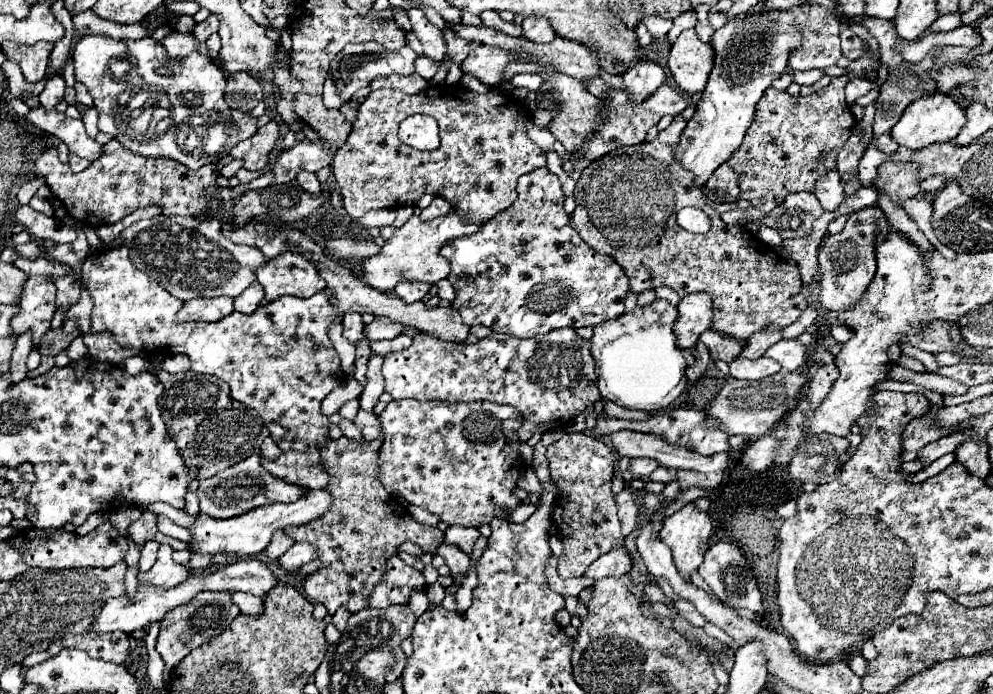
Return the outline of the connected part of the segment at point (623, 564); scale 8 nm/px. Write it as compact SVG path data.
M611 548L587 568L587 578L599 580L609 574L625 574L631 570L631 556L623 548Z

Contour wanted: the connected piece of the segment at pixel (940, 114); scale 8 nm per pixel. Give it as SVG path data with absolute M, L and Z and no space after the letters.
M933 94L931 98L919 98L919 102L913 102L903 116L899 118L899 122L891 128L891 138L899 144L905 146L909 150L921 150L933 142L951 142L965 120L965 110L951 98L945 94Z

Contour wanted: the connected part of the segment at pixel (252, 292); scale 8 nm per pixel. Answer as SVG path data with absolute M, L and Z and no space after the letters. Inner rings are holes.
M253 282L239 298L235 298L235 310L241 314L253 314L253 310L257 310L257 306L263 302L263 286L259 282Z

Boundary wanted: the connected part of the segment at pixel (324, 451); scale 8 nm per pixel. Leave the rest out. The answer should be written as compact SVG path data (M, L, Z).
M342 436L319 448L321 466L331 476L327 492L331 494L333 504L313 522L283 528L293 542L309 542L317 550L317 558L323 566L303 580L303 590L309 602L321 602L329 614L335 614L339 606L345 606L349 612L367 608L367 594L371 594L371 586L381 578L379 570L387 558L397 554L397 548L403 542L415 542L431 554L435 554L443 542L439 528L415 522L407 508L399 506L397 500L379 486L379 480L375 478L375 456L381 444L383 436L368 444Z

